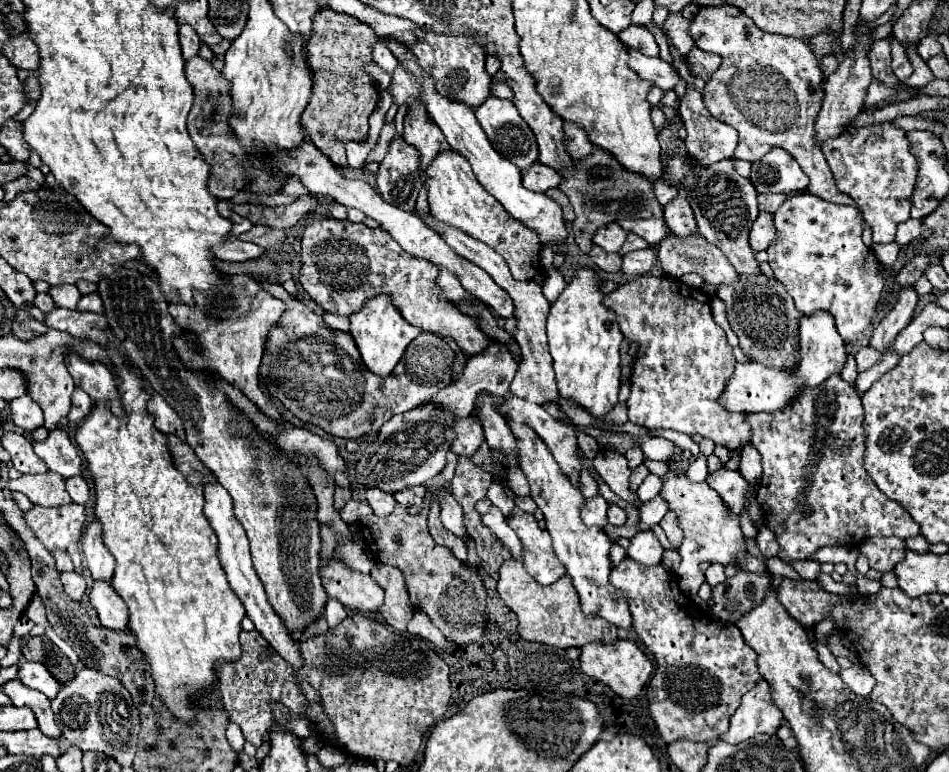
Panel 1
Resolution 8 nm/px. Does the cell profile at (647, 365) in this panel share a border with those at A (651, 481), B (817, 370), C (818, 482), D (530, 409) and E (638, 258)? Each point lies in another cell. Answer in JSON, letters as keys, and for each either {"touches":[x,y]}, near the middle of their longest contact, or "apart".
{"A":"apart","B":{"touches":[722,393]},"C":{"touches":[750,429]},"D":"apart","E":{"touches":[643,274]}}

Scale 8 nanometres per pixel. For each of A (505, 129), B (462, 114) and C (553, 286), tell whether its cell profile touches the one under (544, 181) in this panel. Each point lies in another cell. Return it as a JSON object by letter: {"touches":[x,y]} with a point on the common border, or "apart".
{"A":{"touches":[530,166]},"B":{"touches":[527,187]},"C":"apart"}

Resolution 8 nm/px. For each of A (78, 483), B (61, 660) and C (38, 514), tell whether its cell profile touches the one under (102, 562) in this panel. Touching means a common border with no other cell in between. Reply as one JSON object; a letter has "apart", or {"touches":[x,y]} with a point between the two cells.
{"A":"apart","B":"apart","C":{"touches":[82,533]}}

